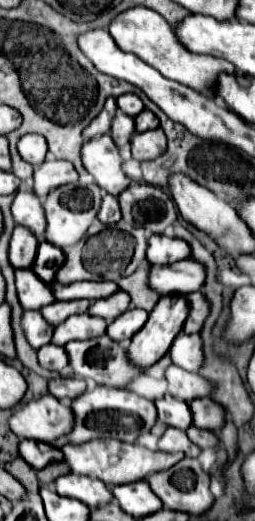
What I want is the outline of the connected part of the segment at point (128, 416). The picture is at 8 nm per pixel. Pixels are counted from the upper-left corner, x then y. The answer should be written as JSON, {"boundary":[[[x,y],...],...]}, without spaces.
{"boundary":[[[105,385],[87,389],[83,395],[71,399],[69,407],[73,411],[75,421],[73,421],[73,429],[67,435],[59,437],[59,441],[53,441],[53,445],[59,449],[63,445],[83,445],[87,441],[101,439],[101,437],[113,437],[125,443],[133,443],[137,435],[149,431],[157,419],[157,409],[153,401],[139,397],[133,391],[119,389],[119,387],[105,387]]]}

